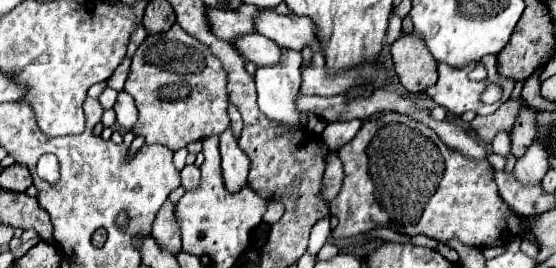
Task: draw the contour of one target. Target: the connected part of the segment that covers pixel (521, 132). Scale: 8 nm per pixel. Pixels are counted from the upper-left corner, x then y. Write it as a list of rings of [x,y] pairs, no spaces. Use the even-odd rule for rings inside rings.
[[[524,103],[516,115],[516,123],[512,129],[512,153],[514,153],[514,157],[520,157],[520,153],[524,153],[524,149],[532,143],[536,129],[538,129],[536,127],[536,111]]]

